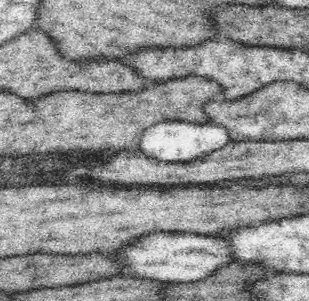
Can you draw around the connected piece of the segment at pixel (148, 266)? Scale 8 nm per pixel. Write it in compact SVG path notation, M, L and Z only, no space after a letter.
M157 231L140 239L127 250L113 253L126 258L129 267L124 268L123 276L152 278L170 284L199 282L213 276L222 266L239 261L235 245L224 237Z

